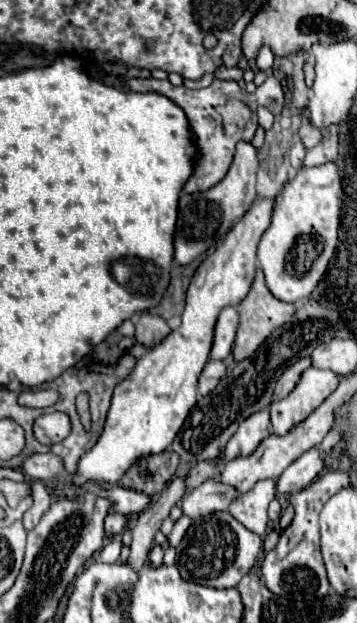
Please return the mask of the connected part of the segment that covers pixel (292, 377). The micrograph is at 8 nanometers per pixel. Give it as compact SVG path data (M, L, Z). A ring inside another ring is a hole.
M304 357L304 359L298 359L292 367L288 367L282 377L278 379L276 383L276 389L274 389L274 399L284 399L292 393L292 389L296 387L296 383L300 381L300 375L312 365L312 359L310 357Z

